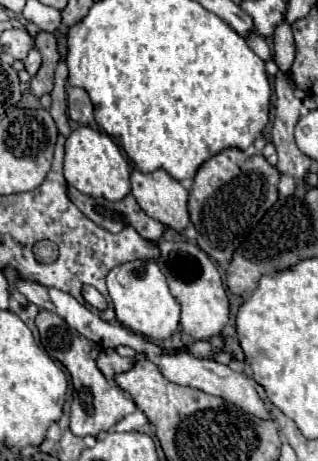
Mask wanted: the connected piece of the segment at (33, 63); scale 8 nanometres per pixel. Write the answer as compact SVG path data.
M32 49L32 51L28 53L28 57L26 57L26 61L24 61L24 67L26 67L26 71L28 71L30 75L34 75L34 73L40 69L40 53L38 53L36 49Z

